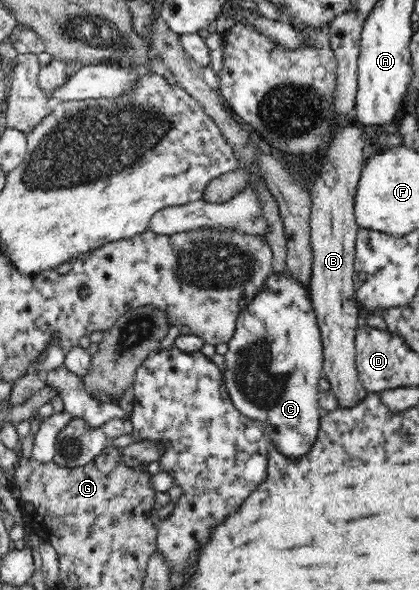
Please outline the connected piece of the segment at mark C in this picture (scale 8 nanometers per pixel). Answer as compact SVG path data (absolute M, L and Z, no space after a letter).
M289 270L274 272L265 278L255 298L238 314L235 332L229 342L221 370L229 399L243 416L262 422L265 432L287 458L305 456L319 430L323 410L319 404L318 384L324 378L323 345L317 315L307 286L303 286Z

